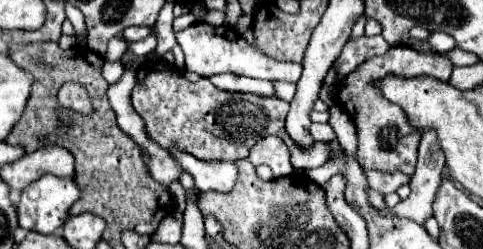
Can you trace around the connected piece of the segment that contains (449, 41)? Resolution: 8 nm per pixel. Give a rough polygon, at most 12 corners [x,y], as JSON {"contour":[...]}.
{"contour":[[432,33],[428,43],[438,53],[452,51],[456,41],[446,33]]}

